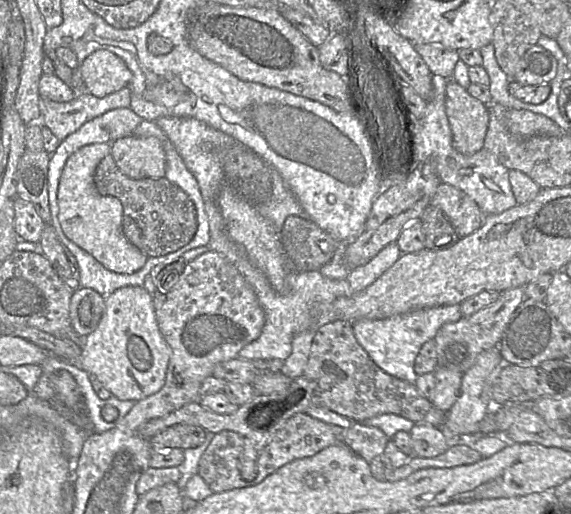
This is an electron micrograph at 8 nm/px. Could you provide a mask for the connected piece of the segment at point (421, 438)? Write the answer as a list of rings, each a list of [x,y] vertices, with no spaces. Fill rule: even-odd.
[[[415,423],[409,432],[413,446],[413,455],[432,458],[444,453],[452,440],[442,427],[429,423]]]

